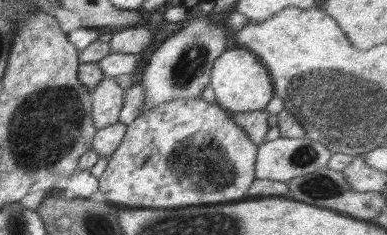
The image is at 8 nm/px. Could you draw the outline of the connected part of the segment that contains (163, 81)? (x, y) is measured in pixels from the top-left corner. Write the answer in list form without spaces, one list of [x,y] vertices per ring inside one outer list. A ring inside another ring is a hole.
[[[193,16],[191,22],[179,29],[177,34],[165,40],[147,61],[141,76],[141,86],[145,89],[144,106],[140,114],[175,99],[201,99],[202,90],[210,84],[211,70],[215,59],[227,48],[229,27],[221,21],[215,22],[210,16]]]

